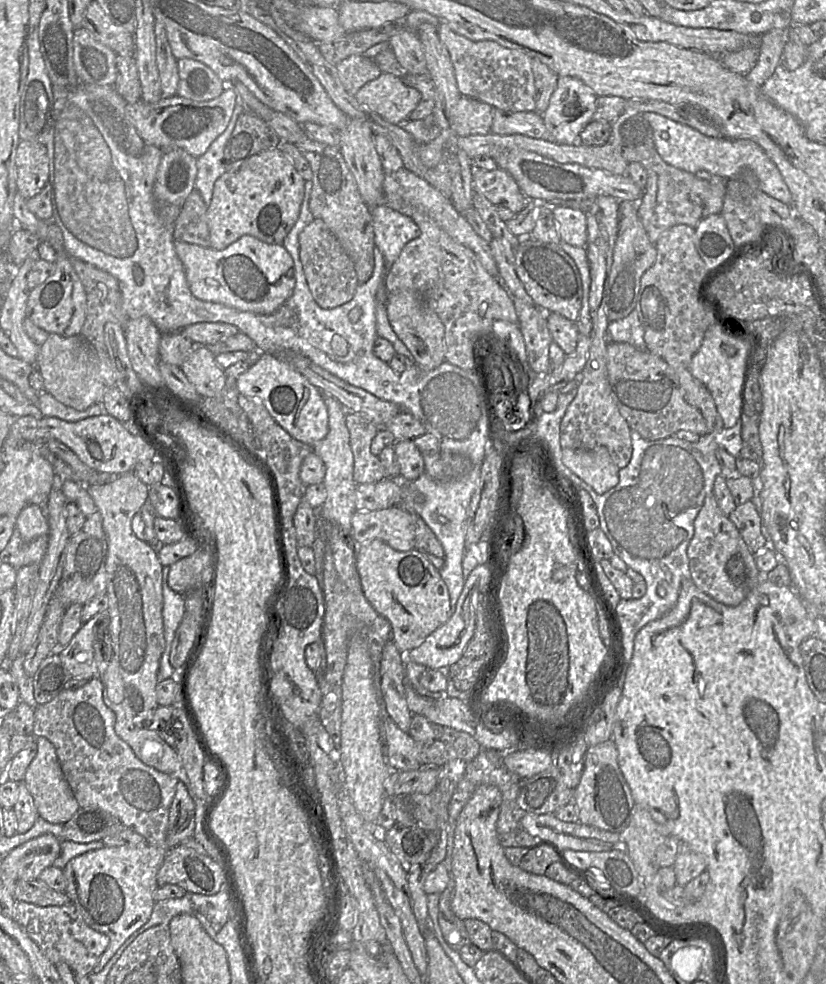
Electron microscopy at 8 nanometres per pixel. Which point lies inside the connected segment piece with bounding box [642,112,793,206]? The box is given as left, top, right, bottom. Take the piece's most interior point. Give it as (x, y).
(681, 146)

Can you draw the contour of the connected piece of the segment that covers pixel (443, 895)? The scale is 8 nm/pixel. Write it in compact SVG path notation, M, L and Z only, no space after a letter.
M450 879L447 887L440 893L437 920L445 941L452 949L459 951L463 946L471 944L471 941L464 921L451 910L454 888L454 881Z

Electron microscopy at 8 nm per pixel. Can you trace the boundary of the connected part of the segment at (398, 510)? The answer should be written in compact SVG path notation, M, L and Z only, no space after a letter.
M401 506L355 511L351 518L351 534L356 544L377 539L394 550L409 551L415 549L415 515Z

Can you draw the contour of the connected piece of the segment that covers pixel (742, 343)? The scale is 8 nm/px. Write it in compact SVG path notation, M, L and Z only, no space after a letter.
M726 322L721 326L714 324L705 332L700 348L689 363L688 369L692 376L700 381L713 397L723 428L730 428L741 420L743 387L750 355L756 342L756 337L739 333Z

